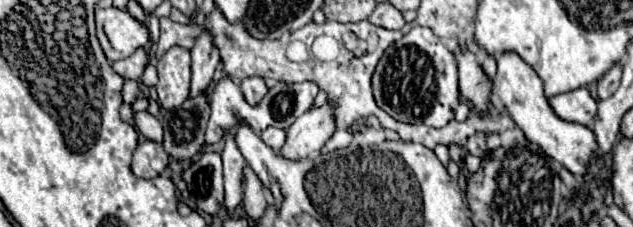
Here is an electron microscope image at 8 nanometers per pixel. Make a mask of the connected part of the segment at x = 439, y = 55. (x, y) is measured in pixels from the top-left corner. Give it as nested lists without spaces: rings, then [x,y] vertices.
[[[413,26],[401,40],[393,42],[373,72],[373,96],[381,110],[399,122],[445,126],[453,120],[453,108],[445,98],[445,60],[453,54],[431,28]]]

